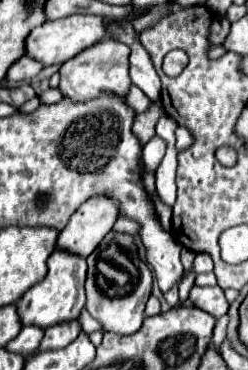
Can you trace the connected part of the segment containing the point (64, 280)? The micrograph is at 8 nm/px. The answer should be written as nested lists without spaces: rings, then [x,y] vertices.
[[[55,249],[53,255],[47,259],[47,267],[49,267],[47,277],[43,281],[39,281],[37,285],[33,285],[17,301],[17,315],[21,319],[21,325],[35,325],[35,327],[47,329],[57,323],[77,319],[79,311],[85,307],[85,273],[87,273],[85,259],[71,257],[71,255]]]

